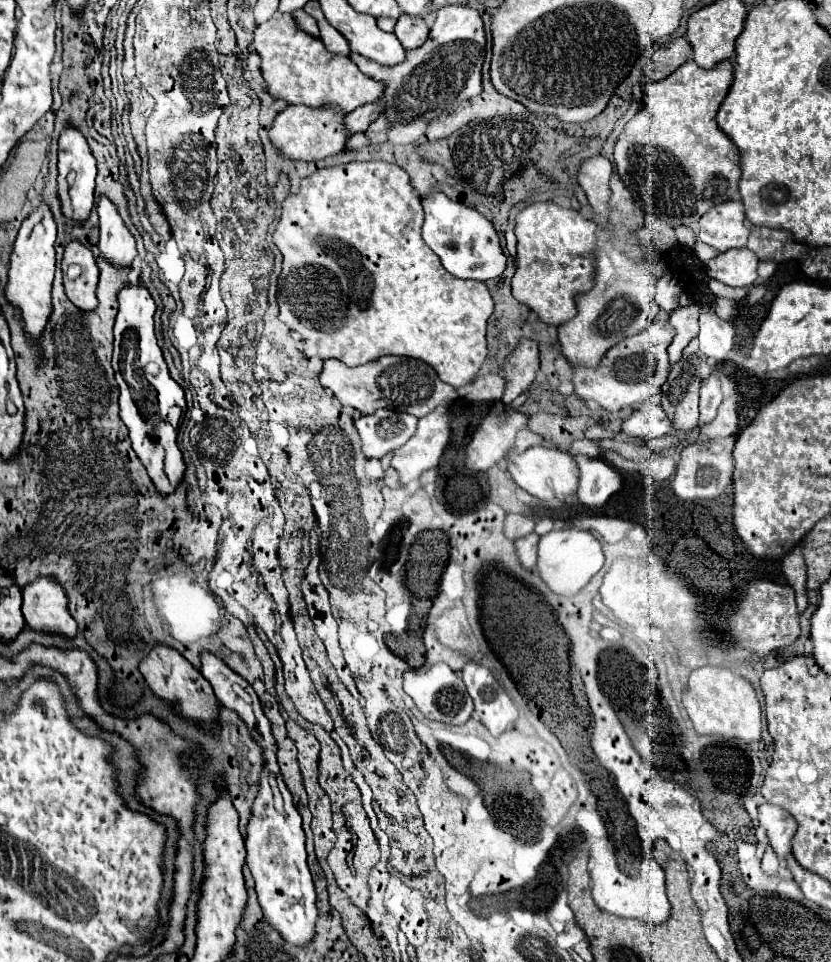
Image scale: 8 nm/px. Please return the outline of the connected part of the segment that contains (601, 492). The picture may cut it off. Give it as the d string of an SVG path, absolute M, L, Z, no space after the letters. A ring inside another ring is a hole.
M576 455L574 459L580 469L580 503L602 507L622 487L620 473L600 458Z

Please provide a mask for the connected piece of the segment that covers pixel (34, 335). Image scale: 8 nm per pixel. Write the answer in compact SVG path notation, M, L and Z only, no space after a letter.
M40 203L22 223L18 237L14 241L12 257L10 257L10 271L8 271L8 285L6 297L12 305L16 305L22 313L22 321L26 325L28 337L34 341L40 337L48 315L50 315L50 287L54 279L54 263L56 263L56 221L50 211L50 205Z

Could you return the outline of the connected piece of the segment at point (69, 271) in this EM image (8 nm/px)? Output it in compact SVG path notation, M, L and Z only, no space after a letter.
M76 239L70 241L64 247L62 271L64 271L66 295L70 297L70 301L82 311L92 311L94 305L98 305L96 285L100 275L92 251Z

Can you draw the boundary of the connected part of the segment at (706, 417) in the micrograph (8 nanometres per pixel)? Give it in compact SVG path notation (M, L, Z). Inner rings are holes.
M708 377L706 381L702 381L700 387L700 425L710 423L716 417L716 411L722 403L722 391L720 391L720 383L716 377Z

